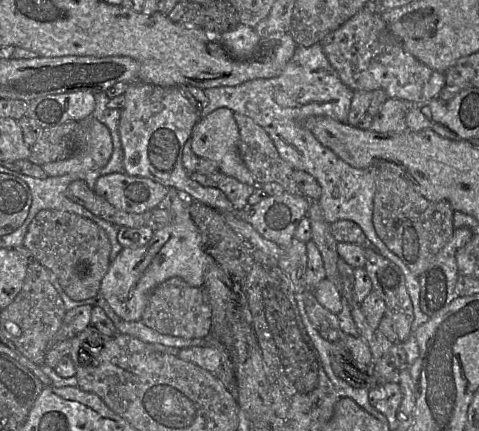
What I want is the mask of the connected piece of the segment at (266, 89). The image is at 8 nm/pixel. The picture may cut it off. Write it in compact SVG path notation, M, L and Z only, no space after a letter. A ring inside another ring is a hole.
M319 43L310 47L298 46L282 73L277 77L254 79L237 86L210 88L203 91L208 104L198 112L199 119L218 108L228 108L234 113L252 119L269 135L279 156L285 162L290 164L293 169L305 171L317 180L322 190L319 203L325 220L329 224L338 220L355 222L377 251L401 269L414 309L410 336L401 343L407 362L411 366L419 356L419 347L415 337L416 330L430 317L420 307L419 277L415 276L407 265L388 249L374 228L375 168L353 168L331 149L323 146L311 131L303 127L303 121L311 116L324 116L339 122L347 122L350 111L354 91L341 81L338 73L328 61L322 46Z

